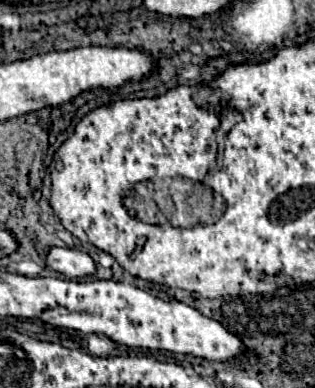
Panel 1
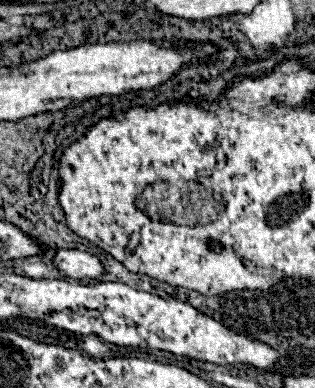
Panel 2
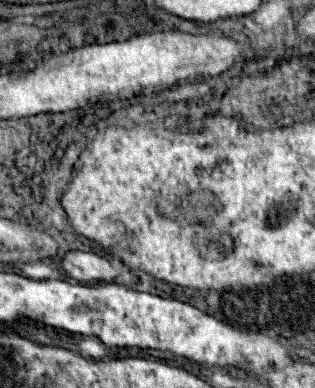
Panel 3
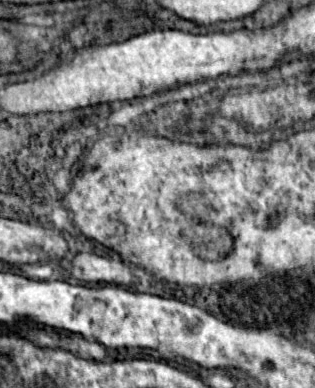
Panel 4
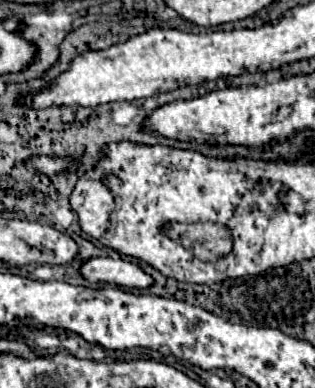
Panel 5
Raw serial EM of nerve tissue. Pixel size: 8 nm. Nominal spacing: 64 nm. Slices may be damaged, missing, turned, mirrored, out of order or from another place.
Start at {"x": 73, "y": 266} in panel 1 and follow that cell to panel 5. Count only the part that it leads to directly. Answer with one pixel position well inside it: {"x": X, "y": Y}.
{"x": 98, "y": 270}

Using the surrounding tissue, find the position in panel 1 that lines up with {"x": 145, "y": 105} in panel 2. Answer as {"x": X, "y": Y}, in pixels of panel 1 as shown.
{"x": 145, "y": 105}

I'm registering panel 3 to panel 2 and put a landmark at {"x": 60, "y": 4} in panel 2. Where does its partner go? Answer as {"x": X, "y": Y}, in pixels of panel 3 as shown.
{"x": 60, "y": 4}

